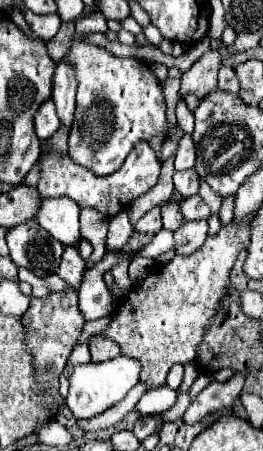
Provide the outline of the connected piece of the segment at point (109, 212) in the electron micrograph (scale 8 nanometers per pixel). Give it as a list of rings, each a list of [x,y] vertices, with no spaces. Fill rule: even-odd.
[[[139,141],[133,151],[129,153],[129,157],[125,159],[123,167],[113,173],[111,177],[93,177],[91,171],[83,169],[81,165],[75,165],[69,157],[59,157],[59,155],[47,155],[47,159],[43,161],[43,169],[41,169],[41,179],[37,189],[45,195],[45,197],[69,197],[73,199],[79,207],[93,207],[101,213],[105,213],[107,217],[117,215],[119,211],[123,211],[133,199],[141,197],[143,193],[151,191],[157,185],[159,179],[159,161],[155,151],[149,147],[147,141]]]

